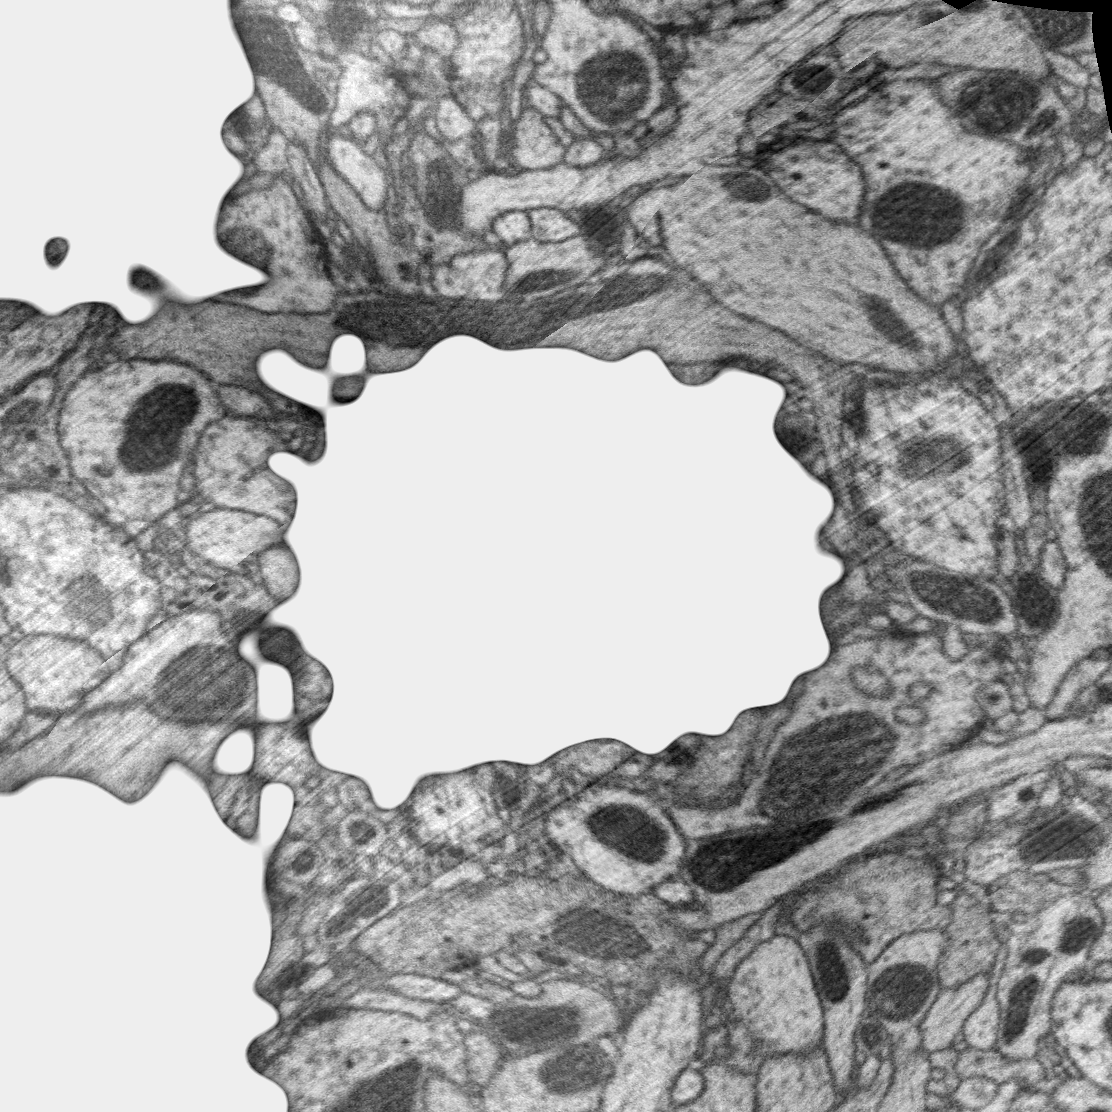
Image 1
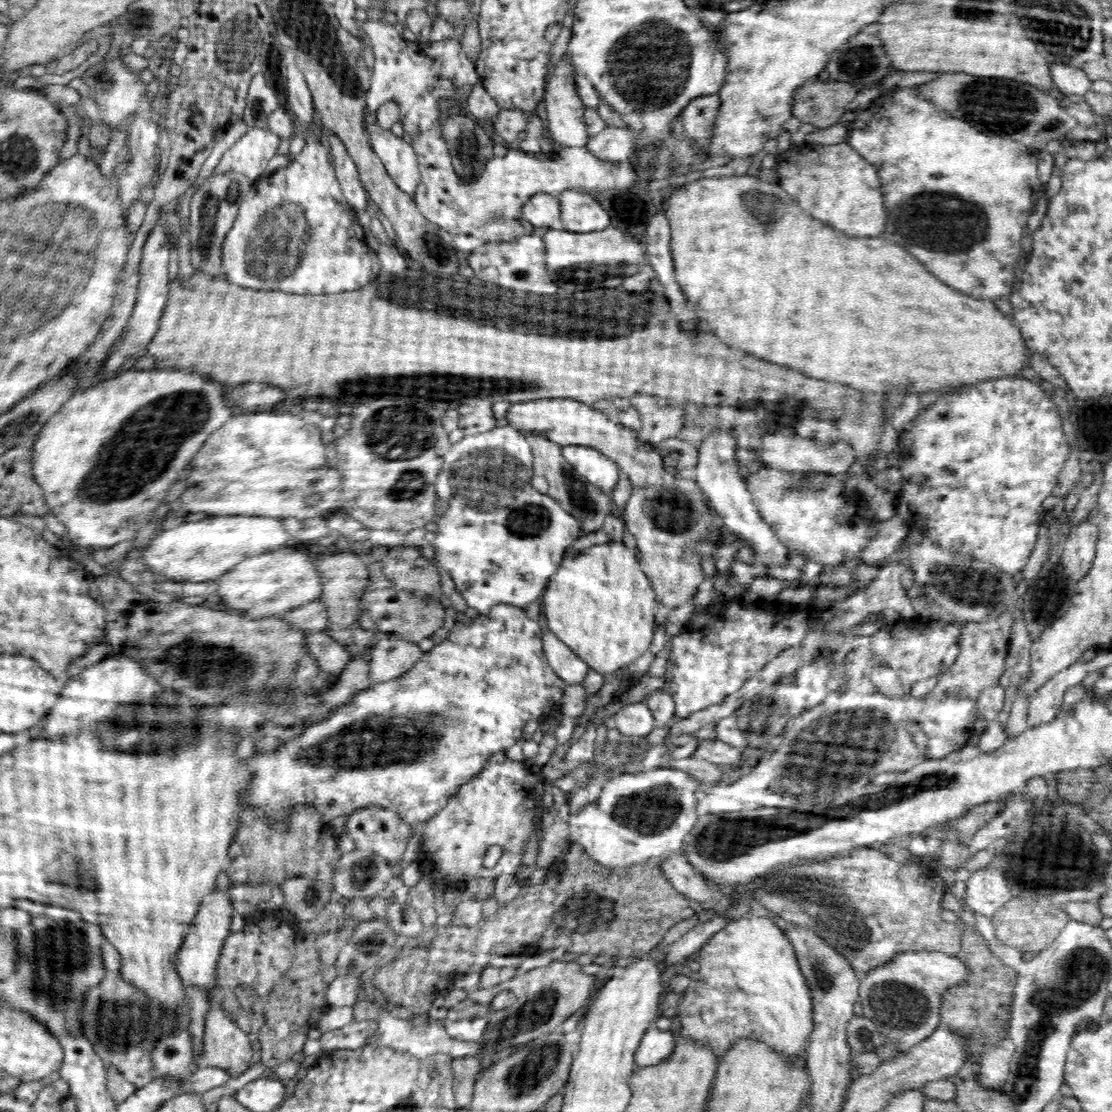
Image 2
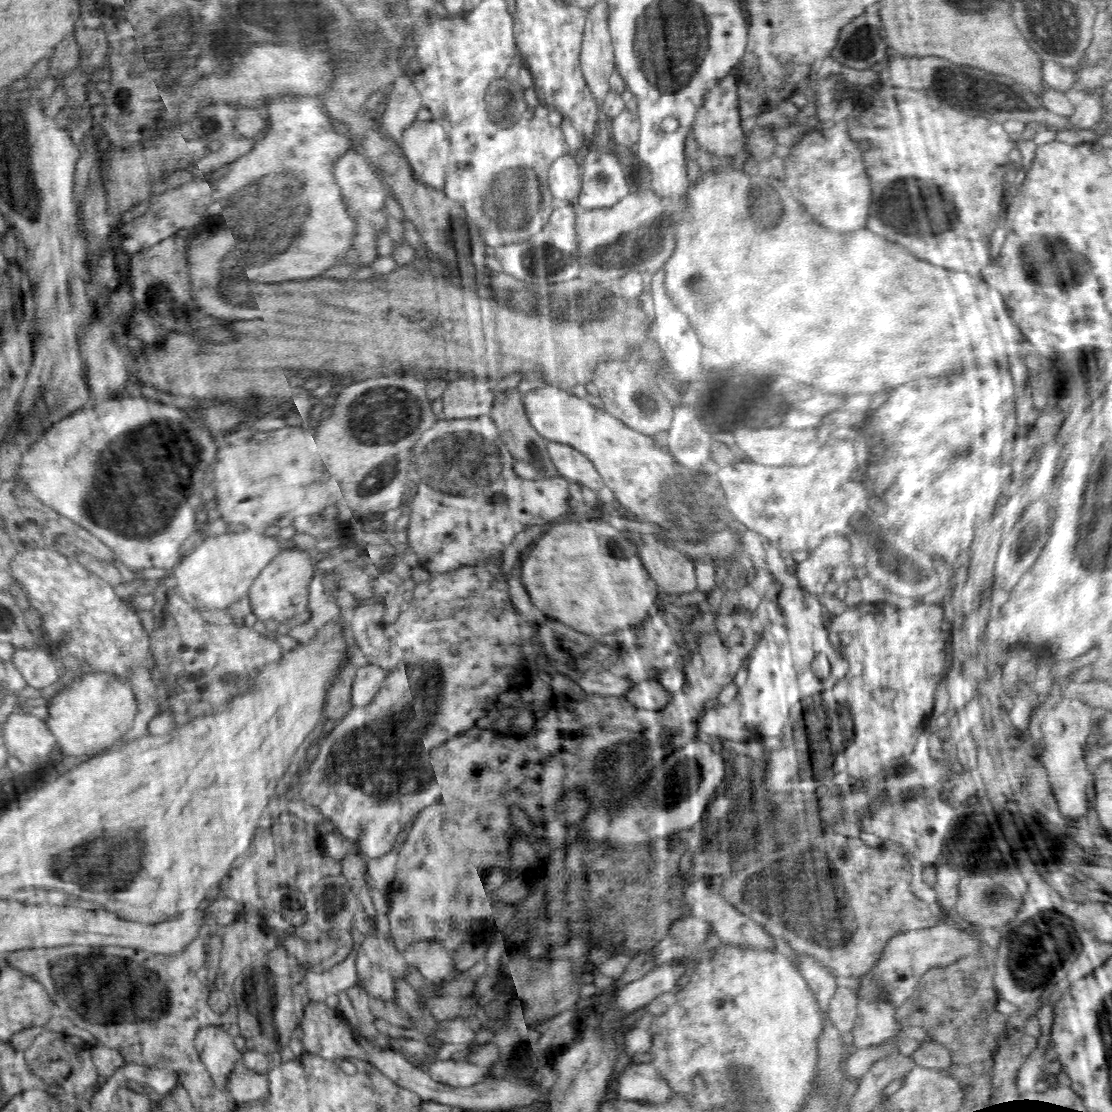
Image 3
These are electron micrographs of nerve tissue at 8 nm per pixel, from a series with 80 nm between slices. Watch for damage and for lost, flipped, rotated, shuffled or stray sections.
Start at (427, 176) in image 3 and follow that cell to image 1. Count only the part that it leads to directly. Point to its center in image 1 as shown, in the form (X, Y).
(361, 170)

